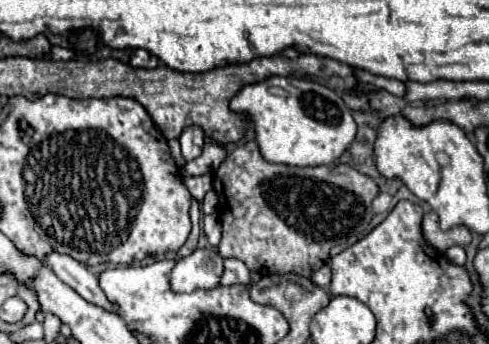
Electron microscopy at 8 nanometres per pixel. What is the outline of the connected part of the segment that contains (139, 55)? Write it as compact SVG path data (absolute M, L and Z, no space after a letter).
M135 49L131 53L131 61L129 61L133 67L145 67L145 69L153 69L159 65L159 59L155 55L151 55L149 51L145 49Z

